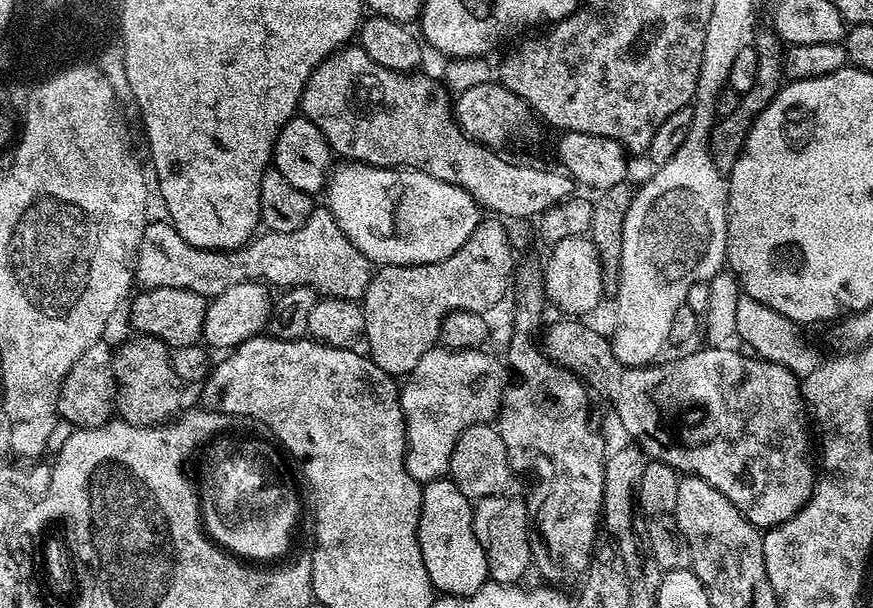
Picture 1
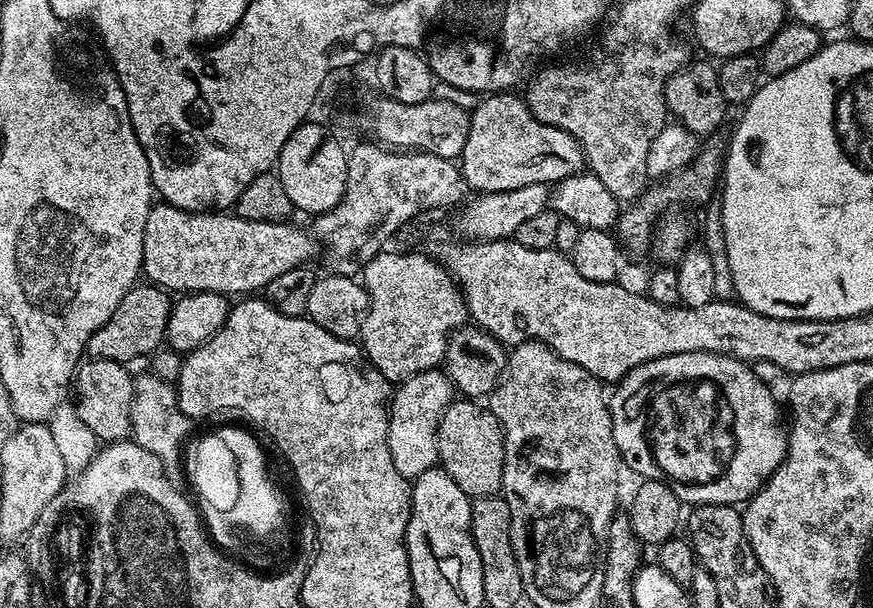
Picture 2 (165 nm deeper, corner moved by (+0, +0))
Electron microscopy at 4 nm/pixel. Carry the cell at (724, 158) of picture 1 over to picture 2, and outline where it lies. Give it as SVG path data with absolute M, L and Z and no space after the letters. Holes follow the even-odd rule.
M701 147L686 168L649 183L644 193L637 200L631 201L616 218L614 235L621 249L627 255L629 252L636 260L642 259L644 255L647 257L650 252L652 233L658 222L656 212L662 211L667 204L672 204L675 200L685 200L688 204L698 204L698 206L706 205L712 196L717 195L721 187L724 157L725 153L721 149L719 152L716 148Z

